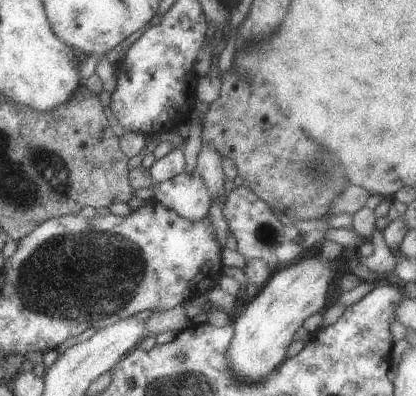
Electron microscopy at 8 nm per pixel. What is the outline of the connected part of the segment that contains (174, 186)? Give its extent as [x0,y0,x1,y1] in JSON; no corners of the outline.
[154,169,214,222]

